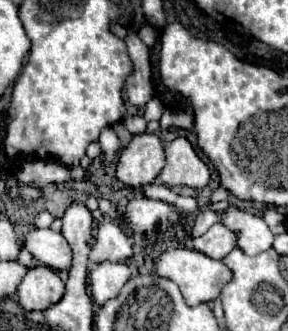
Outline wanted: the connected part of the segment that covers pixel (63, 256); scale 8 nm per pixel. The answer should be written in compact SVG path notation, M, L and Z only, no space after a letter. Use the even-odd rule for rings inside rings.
M32 228L22 234L22 246L38 260L40 264L56 270L68 270L72 262L72 252L66 238L60 232L50 228L38 230Z

